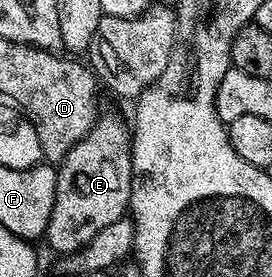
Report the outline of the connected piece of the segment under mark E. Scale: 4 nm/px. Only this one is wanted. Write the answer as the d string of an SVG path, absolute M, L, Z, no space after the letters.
M116 112L97 115L92 129L65 154L56 168L56 193L46 241L59 254L76 252L92 241L110 222L125 219L132 202L132 134L130 124Z

